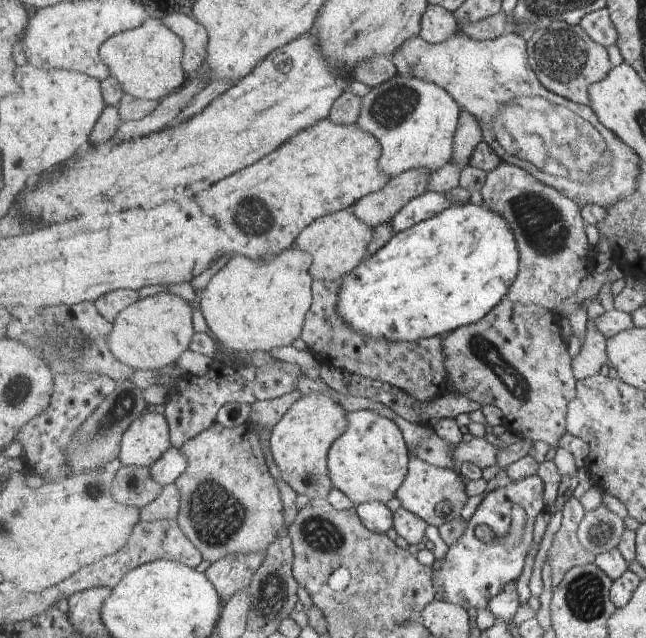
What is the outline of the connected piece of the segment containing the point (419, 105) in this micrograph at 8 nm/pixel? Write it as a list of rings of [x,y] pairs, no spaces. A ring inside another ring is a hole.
[[[396,75],[380,86],[373,87],[369,93],[361,97],[361,116],[357,120],[357,126],[373,134],[377,142],[381,142],[383,146],[379,162],[381,172],[397,177],[413,169],[436,172],[442,166],[449,164],[453,158],[453,138],[456,138],[461,114],[461,107],[453,100],[453,96],[435,82],[408,75]]]

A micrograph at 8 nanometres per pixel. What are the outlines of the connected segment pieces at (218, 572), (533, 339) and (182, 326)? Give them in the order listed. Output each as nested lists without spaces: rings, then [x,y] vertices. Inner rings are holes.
[[[267,551],[221,558],[206,570],[205,574],[217,588],[223,604],[229,602],[237,592],[250,587],[253,576],[263,565],[266,556]]]
[[[505,298],[483,320],[453,330],[444,339],[444,362],[449,379],[457,383],[462,395],[483,405],[497,406],[518,437],[543,441],[561,448],[559,440],[568,433],[568,407],[576,401],[577,382],[567,344],[555,313],[537,305],[525,305]]]
[[[171,292],[141,298],[125,308],[112,323],[112,330],[106,340],[110,353],[125,366],[133,370],[161,371],[169,367],[190,349],[193,336],[194,308],[181,296]]]

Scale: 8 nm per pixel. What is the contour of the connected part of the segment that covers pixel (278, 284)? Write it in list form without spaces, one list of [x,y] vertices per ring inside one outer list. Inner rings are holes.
[[[292,247],[284,253],[275,254],[273,258],[253,260],[247,256],[235,256],[213,280],[202,295],[200,308],[213,337],[219,346],[225,346],[239,352],[251,353],[256,350],[268,352],[273,348],[281,348],[293,344],[305,326],[307,312],[313,306],[313,278],[309,274],[312,270],[313,256],[301,248]]]

